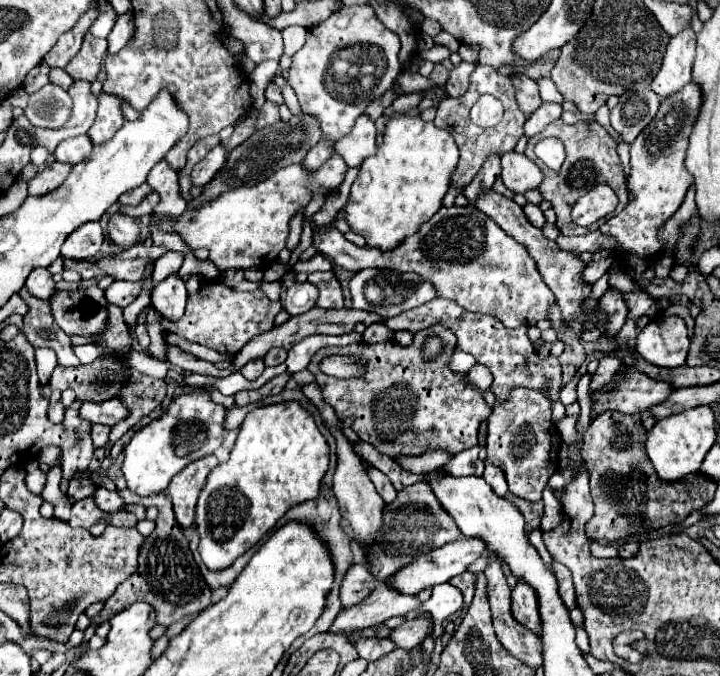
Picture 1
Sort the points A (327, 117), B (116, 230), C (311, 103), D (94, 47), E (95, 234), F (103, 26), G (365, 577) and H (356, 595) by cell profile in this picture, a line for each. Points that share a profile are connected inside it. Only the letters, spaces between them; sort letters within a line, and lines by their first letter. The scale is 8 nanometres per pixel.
A C
B
D
E
F
G H

